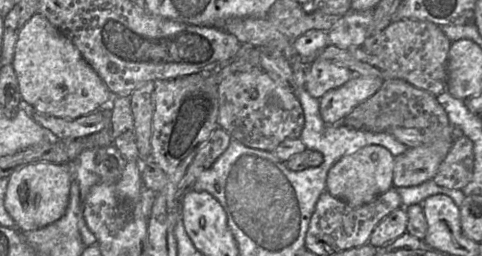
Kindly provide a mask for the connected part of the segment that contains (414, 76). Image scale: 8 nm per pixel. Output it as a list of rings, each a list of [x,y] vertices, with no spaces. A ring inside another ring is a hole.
[[[423,20],[392,21],[384,30],[370,35],[362,44],[369,55],[378,57],[386,67],[389,79],[402,79],[435,96],[447,89],[447,59],[452,42],[441,26]]]

